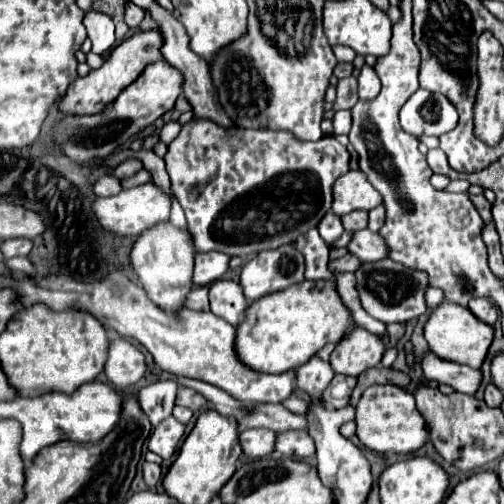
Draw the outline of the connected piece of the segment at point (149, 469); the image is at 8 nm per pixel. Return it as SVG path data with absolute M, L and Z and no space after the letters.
M144 462L144 482L150 486L150 488L154 488L156 484L158 484L158 480L160 480L160 466L158 464L150 464L150 462Z

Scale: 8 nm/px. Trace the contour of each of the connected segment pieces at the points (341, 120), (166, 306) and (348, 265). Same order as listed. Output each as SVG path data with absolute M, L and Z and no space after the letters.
M350 110L336 112L332 120L334 120L334 134L348 134L350 132L350 124L352 124Z
M170 222L156 224L154 228L140 234L132 248L132 266L138 274L142 288L146 290L148 298L158 304L164 312L178 314L184 308L186 296L192 290L192 266L194 266L194 250L192 240L186 230L174 228Z
M350 252L330 262L330 270L336 270L336 272L356 272L360 266L362 262L356 256L350 256Z

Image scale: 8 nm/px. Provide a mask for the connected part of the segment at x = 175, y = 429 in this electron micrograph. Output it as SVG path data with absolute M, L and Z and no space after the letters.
M170 416L170 418L162 420L154 428L154 432L152 432L150 440L148 440L148 448L152 452L156 452L158 456L162 456L164 460L168 460L174 454L184 430L186 430L186 426L180 424L174 416Z

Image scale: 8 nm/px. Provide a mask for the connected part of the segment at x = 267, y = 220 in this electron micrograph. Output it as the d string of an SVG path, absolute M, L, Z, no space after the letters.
M194 118L186 122L176 140L170 142L164 160L172 192L186 214L188 232L192 234L196 250L216 250L240 258L292 244L302 232L316 228L318 220L330 210L334 180L350 170L350 154L334 136L324 136L318 142L300 142L282 130L248 130L234 126L226 132L226 128L218 128L218 124L210 124L210 120Z

